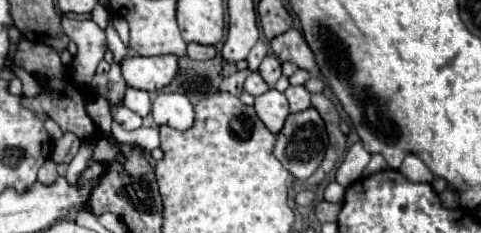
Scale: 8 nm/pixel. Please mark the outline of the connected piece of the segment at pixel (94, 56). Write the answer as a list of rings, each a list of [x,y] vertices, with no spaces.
[[[62,19],[62,27],[78,47],[78,53],[72,61],[72,67],[76,69],[74,85],[90,87],[96,65],[104,59],[106,53],[106,31],[98,27],[92,19],[90,21]]]

